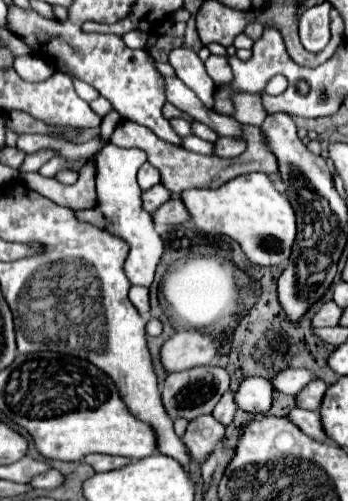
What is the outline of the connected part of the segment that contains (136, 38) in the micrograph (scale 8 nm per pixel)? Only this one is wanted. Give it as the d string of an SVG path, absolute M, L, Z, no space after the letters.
M139 29L132 30L122 36L125 45L133 49L143 49L152 34Z

